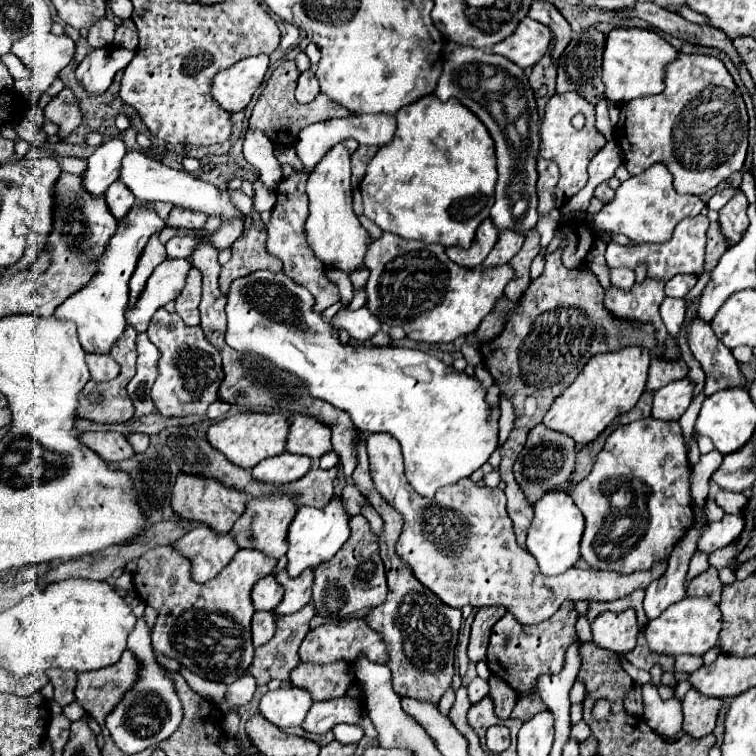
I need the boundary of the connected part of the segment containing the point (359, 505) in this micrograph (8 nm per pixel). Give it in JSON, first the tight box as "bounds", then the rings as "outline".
{"bounds":[342,483,370,515],"outline":[[[354,483],[344,487],[342,499],[346,501],[346,507],[348,507],[348,513],[350,513],[350,515],[358,515],[364,507],[370,507],[368,497],[366,497]]]}

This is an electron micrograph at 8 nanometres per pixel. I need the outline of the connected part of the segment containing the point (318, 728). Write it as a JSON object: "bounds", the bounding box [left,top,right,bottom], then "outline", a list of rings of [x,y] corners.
{"bounds":[302,697,376,739],"outline":[[[338,697],[338,699],[326,699],[326,701],[316,701],[304,723],[302,729],[310,733],[328,733],[334,725],[338,723],[354,723],[364,729],[364,733],[372,739],[376,739],[376,729],[372,721],[368,719],[362,703],[358,697]]]}

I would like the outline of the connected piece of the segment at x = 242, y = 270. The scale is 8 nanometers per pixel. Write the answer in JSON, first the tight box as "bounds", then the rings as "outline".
{"bounds":[220,225,283,293],"outline":[[[254,225],[246,229],[242,237],[232,243],[232,257],[224,263],[220,273],[222,293],[228,293],[228,283],[238,279],[240,275],[248,275],[257,270],[282,271],[283,264],[274,255],[270,255],[264,247],[264,231]]]}

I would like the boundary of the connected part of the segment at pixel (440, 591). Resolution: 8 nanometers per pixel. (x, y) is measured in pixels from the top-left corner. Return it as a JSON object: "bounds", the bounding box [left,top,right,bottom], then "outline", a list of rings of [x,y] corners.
{"bounds":[366,433,668,625],"outline":[[[368,433],[366,451],[380,495],[404,517],[404,531],[396,551],[400,551],[400,557],[412,567],[416,579],[450,607],[504,605],[522,625],[538,625],[550,619],[564,601],[614,601],[634,589],[646,589],[668,565],[666,561],[656,563],[652,571],[640,571],[636,575],[576,567],[556,577],[542,575],[536,559],[516,543],[502,489],[478,487],[466,477],[454,485],[440,487],[432,499],[426,499],[416,495],[408,485],[400,443],[396,443],[392,435]]]}

